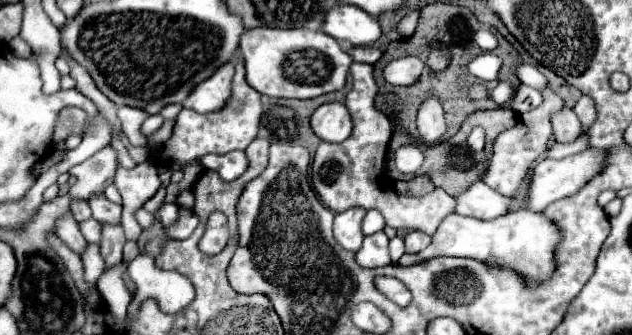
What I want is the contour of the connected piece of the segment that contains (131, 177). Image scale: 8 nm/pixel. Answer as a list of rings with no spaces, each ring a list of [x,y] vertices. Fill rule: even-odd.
[[[150,157],[144,163],[136,165],[134,169],[122,169],[118,167],[114,185],[118,187],[122,199],[124,199],[124,211],[122,211],[122,227],[128,241],[138,241],[142,227],[134,219],[134,211],[140,209],[162,185],[158,177],[158,165]]]

